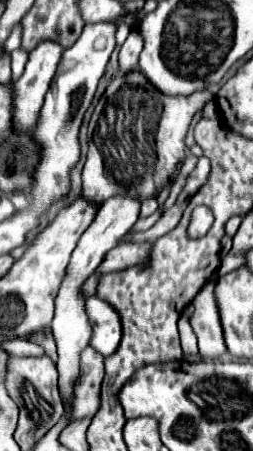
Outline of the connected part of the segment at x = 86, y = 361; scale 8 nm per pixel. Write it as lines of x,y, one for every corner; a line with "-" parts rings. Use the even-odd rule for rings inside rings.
92,347
84,349
80,359
80,377
74,385
72,419
92,417
98,411
102,379
104,379
104,357
98,355

